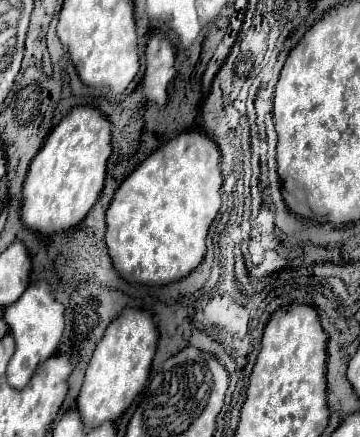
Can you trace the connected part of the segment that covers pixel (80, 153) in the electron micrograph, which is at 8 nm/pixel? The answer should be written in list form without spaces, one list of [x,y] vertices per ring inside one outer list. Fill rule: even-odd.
[[[76,106],[62,118],[28,168],[22,188],[22,222],[26,228],[50,236],[86,218],[104,186],[106,162],[112,152],[110,132],[110,122],[96,108]]]

